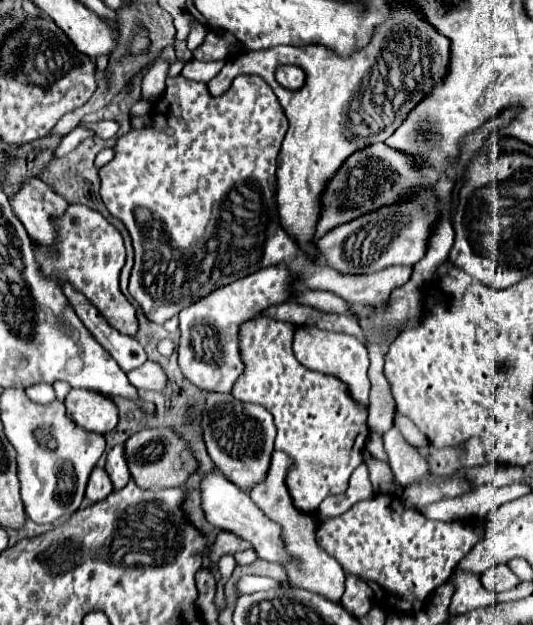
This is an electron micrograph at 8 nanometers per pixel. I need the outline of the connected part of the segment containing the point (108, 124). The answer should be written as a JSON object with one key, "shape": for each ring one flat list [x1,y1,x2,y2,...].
{"shape":[[102,121,102,123,85,123,81,122,80,126,91,129,94,135,98,135,100,139,110,139,116,135,118,125,114,121]]}

